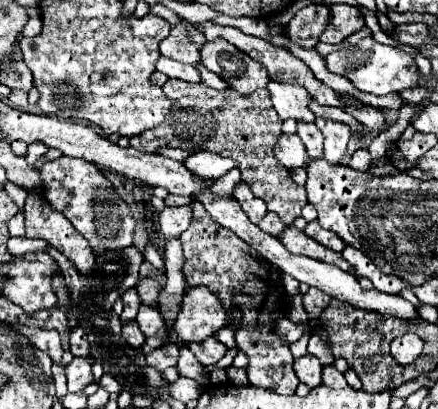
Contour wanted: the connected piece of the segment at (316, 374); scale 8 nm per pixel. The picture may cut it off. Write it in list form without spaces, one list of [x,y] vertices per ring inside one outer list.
[[[305,354],[303,358],[295,360],[295,374],[309,388],[319,386],[319,382],[321,382],[321,370],[323,370],[321,362],[315,356],[311,356],[311,354]]]

